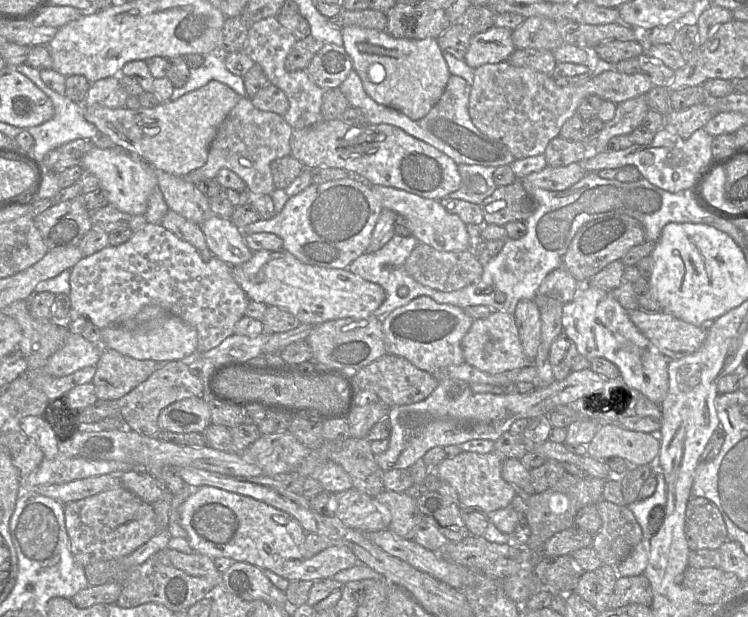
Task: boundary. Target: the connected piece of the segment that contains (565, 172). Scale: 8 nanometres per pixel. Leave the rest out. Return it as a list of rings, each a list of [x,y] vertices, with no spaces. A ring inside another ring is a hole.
[[[578,162],[562,167],[546,166],[522,179],[530,185],[549,191],[562,191],[577,183],[587,172]]]

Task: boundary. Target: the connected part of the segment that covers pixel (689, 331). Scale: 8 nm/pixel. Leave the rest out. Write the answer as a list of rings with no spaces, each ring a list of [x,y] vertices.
[[[636,309],[630,311],[629,316],[640,332],[668,359],[680,359],[696,352],[707,336],[707,326],[693,325],[665,311],[654,313]]]

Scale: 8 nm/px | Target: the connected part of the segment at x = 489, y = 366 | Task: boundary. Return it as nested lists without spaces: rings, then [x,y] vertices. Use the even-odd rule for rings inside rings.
[[[494,311],[485,318],[473,320],[461,341],[466,363],[491,374],[522,368],[531,364],[524,354],[514,314]]]

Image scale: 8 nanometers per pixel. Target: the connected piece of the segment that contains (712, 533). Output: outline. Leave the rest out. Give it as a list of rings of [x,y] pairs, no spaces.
[[[691,497],[685,511],[685,536],[690,550],[717,550],[728,540],[728,531],[723,516],[717,506],[705,497]]]

